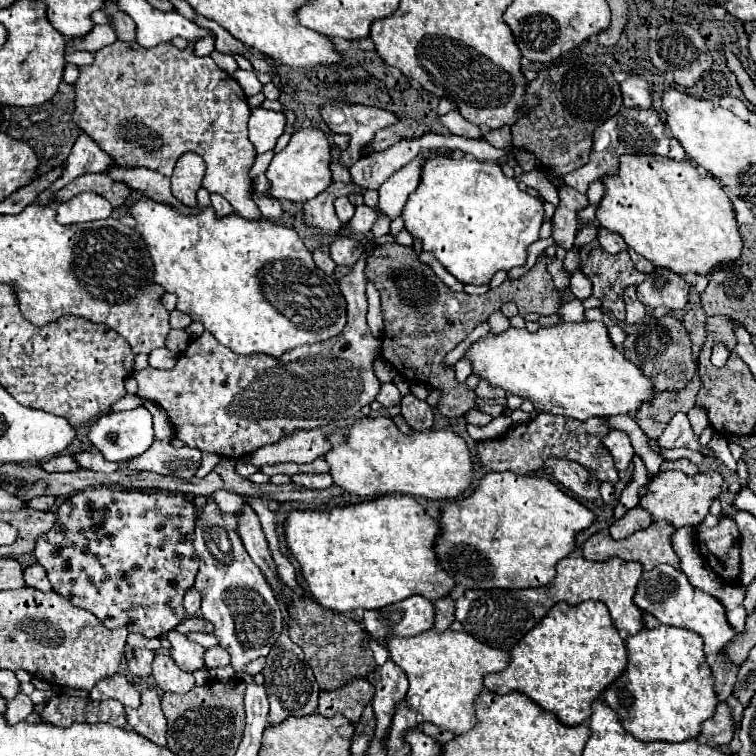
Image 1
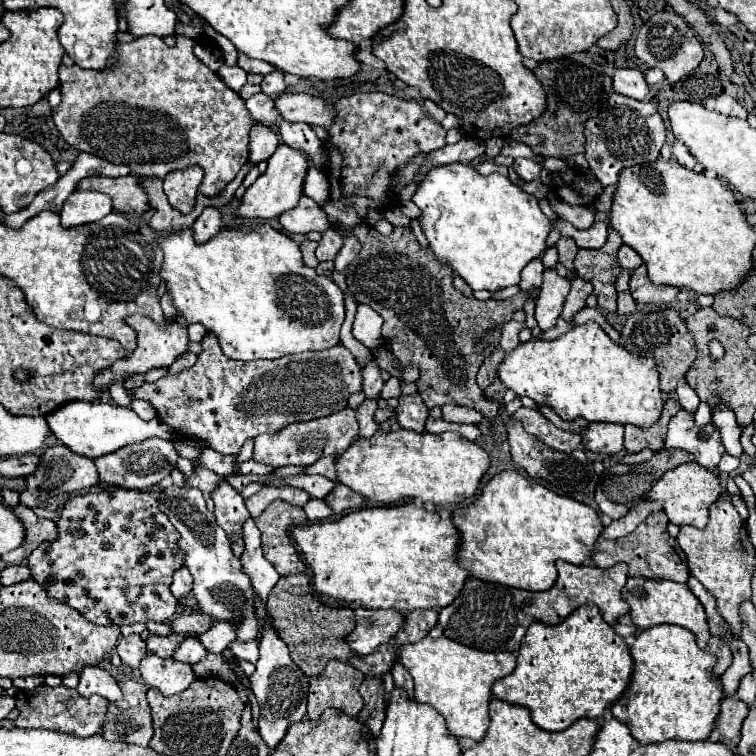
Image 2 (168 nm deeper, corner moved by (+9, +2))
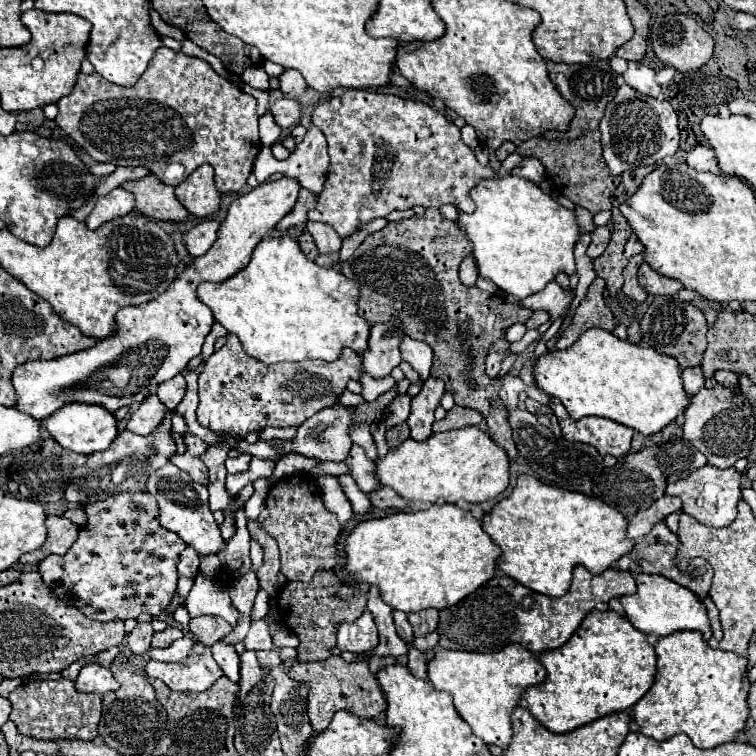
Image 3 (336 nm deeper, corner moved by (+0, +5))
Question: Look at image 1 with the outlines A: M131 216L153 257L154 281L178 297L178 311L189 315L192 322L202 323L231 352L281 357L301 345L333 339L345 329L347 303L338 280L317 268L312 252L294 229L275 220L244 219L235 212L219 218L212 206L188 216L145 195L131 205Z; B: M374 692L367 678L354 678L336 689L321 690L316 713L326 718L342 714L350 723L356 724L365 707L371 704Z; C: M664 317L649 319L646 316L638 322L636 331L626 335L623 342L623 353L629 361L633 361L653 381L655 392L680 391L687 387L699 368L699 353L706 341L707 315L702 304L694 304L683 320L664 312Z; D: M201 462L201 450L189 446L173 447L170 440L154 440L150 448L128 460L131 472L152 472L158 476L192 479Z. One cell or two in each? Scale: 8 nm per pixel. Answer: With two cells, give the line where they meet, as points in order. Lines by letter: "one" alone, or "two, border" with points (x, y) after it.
A: one
B: one
C: two, border (682, 320), (681, 323), (690, 338), (692, 352), (696, 356)
D: one

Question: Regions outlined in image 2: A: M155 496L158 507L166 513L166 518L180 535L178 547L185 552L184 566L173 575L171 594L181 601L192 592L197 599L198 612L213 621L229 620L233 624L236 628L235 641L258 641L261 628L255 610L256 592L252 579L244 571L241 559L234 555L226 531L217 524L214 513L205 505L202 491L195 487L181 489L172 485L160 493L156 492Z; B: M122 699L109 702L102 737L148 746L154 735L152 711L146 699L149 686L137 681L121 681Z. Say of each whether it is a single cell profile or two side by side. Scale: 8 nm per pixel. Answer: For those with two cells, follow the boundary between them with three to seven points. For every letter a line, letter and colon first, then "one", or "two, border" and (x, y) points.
A: two, border (183, 566), (189, 571), (191, 576), (192, 591)
B: one

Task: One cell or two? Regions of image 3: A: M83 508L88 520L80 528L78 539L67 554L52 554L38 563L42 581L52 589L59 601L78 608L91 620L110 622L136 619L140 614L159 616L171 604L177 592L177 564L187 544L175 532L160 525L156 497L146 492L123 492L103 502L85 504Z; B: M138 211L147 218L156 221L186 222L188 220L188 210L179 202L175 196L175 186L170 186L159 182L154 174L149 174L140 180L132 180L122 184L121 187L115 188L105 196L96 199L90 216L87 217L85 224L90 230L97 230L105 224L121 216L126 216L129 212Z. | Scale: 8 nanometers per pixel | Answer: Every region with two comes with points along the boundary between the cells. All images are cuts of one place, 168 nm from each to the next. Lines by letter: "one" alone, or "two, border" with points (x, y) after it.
A: one
B: two, border (121, 187), (133, 195), (135, 210)

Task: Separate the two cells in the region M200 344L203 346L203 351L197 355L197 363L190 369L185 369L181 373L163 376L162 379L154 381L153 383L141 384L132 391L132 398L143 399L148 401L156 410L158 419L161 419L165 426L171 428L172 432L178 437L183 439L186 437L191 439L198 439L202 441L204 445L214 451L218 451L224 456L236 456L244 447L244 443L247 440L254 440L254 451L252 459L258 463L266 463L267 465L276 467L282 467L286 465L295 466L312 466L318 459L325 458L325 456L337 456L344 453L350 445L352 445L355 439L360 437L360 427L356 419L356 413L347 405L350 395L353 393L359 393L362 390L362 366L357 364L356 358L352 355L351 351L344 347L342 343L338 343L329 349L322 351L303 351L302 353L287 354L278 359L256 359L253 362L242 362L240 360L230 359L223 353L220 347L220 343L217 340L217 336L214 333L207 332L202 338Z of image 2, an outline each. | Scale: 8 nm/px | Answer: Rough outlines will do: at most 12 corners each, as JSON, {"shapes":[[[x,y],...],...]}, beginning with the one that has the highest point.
{"shapes":[[[207,332],[197,363],[141,384],[183,439],[224,456],[347,409],[338,343],[242,362]],[[354,410],[255,437],[252,459],[312,466],[360,437]]]}

